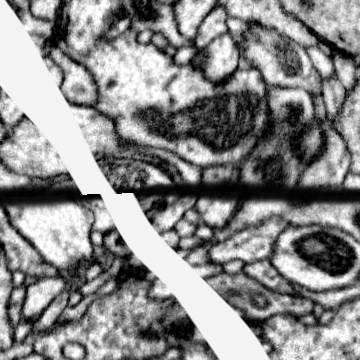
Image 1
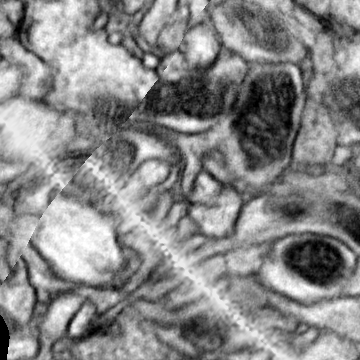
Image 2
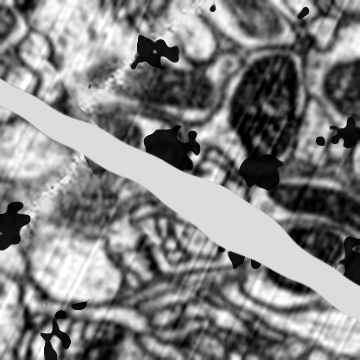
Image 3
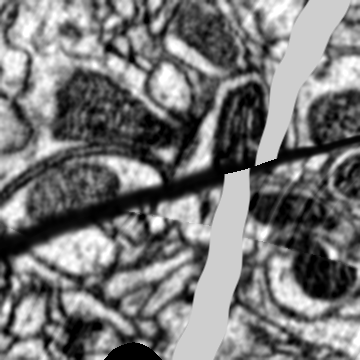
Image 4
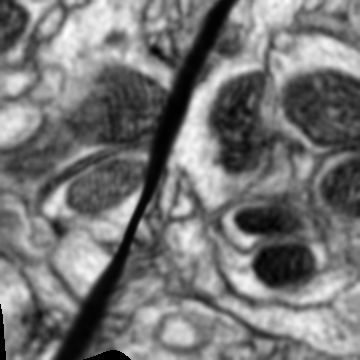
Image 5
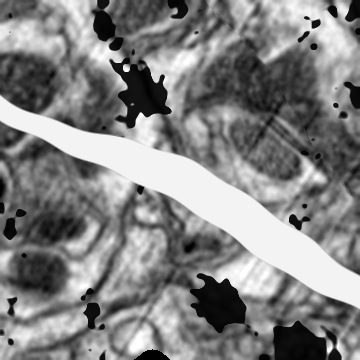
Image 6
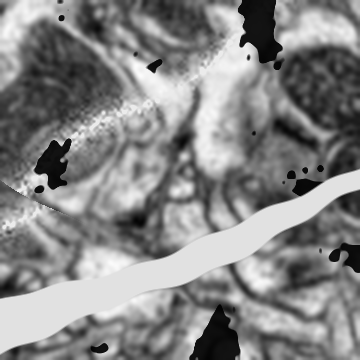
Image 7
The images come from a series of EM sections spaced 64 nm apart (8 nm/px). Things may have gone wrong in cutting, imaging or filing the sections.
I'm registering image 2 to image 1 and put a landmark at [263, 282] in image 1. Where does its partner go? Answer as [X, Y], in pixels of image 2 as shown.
[256, 296]

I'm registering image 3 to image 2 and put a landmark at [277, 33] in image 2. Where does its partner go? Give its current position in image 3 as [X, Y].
[280, 22]

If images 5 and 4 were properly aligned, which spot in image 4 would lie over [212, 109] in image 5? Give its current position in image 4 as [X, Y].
[218, 135]

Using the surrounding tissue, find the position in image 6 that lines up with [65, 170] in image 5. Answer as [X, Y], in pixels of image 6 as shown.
[301, 143]

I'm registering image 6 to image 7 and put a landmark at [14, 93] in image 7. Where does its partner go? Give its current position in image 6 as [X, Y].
[331, 124]

